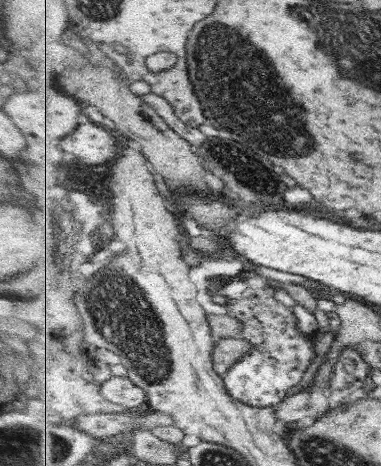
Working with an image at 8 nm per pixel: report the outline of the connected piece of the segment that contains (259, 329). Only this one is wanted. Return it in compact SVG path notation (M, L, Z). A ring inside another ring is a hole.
M270 286L263 289L249 288L243 292L241 299L227 298L227 302L224 304L231 309L228 314L241 322L241 328L243 328L241 339L247 340L253 349L247 355L243 355L243 359L233 363L233 367L223 376L223 380L227 391L233 398L256 408L275 408L283 402L289 388L297 386L305 378L305 374L309 372L311 360L315 358L315 336L303 335L299 331L298 318L294 309L289 310L285 304L281 304L275 298L275 289Z

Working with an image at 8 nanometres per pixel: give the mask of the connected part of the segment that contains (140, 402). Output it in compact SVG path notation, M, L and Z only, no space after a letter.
M112 376L102 384L102 393L109 401L123 404L129 413L141 412L147 401L146 393L128 376Z

